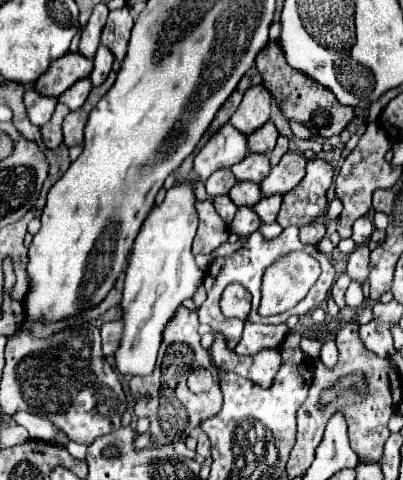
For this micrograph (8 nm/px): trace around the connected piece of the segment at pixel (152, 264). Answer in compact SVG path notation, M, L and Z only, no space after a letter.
M188 181L174 185L166 193L164 201L150 211L132 245L120 301L124 331L116 351L116 369L122 375L150 375L154 371L164 327L174 317L182 301L194 297L204 279L204 271L194 263L192 255L192 239L198 227L194 203L194 191Z

